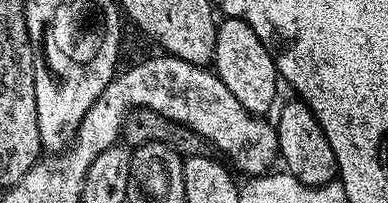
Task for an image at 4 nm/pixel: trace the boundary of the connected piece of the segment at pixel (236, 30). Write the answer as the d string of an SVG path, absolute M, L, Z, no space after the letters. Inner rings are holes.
M226 17L219 22L212 70L215 75L220 77L220 81L224 81L224 85L228 85L228 93L232 93L232 97L236 97L236 101L240 101L240 105L244 105L244 109L248 109L248 113L253 115L265 116L266 110L273 105L274 98L278 95L280 76L278 67L274 64L274 57L264 45L264 41L260 41L260 37L256 37L256 29L252 29L252 25L248 25L246 20L241 17Z

